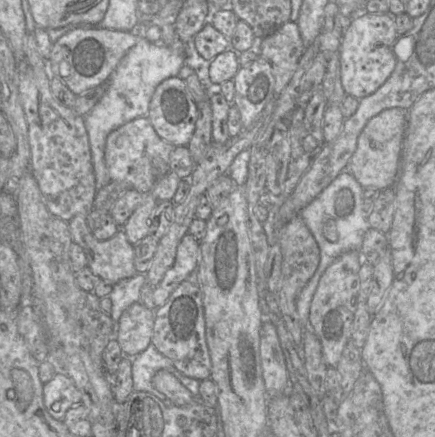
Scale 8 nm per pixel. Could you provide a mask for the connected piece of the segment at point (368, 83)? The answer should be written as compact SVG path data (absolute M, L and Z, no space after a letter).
M361 11L348 20L340 46L341 81L346 95L360 100L385 83L397 63L394 47L398 38L394 17L389 13Z

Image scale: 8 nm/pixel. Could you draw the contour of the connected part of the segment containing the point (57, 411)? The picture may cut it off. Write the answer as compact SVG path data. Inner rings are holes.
M56 373L43 386L44 405L56 420L62 420L72 406L82 403L82 394L73 380L64 373Z

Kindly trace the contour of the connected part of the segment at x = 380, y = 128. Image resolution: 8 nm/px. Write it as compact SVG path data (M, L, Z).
M397 107L385 109L370 119L359 135L357 148L350 159L348 170L364 189L384 190L395 186L401 170L407 112Z

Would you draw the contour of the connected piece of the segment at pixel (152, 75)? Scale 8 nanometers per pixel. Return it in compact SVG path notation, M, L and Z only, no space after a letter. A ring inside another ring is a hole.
M140 37L121 59L106 82L107 88L104 95L94 108L84 115L97 190L111 181L105 162L108 135L136 118L147 116L156 87L167 78L177 76L184 64L184 52L175 52L164 45L156 45L145 37Z

